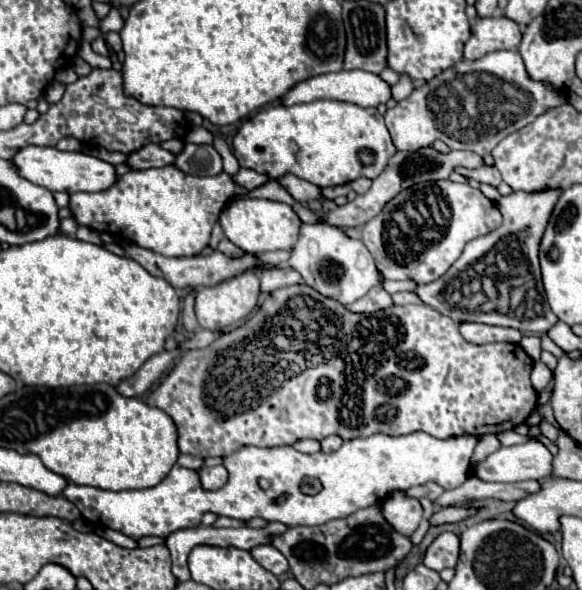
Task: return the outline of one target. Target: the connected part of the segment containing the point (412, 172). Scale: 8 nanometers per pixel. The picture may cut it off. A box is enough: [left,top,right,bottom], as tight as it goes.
[326,147,484,227]

